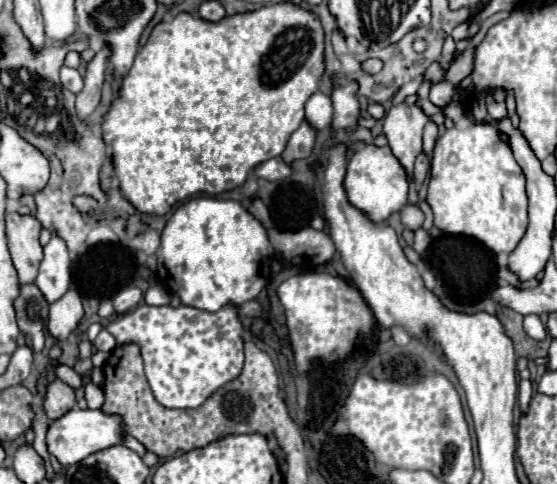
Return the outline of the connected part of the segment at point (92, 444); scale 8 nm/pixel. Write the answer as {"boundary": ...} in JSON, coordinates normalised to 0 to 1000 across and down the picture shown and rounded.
{"boundary":[[[135,839],[117,860],[92,872],[92,880],[84,888],[84,926],[113,963],[127,963],[127,959],[138,959],[142,950],[156,946],[167,934],[221,917],[224,897],[228,893],[221,884],[217,860],[192,855],[185,847],[160,847],[160,843],[145,847]]]}

